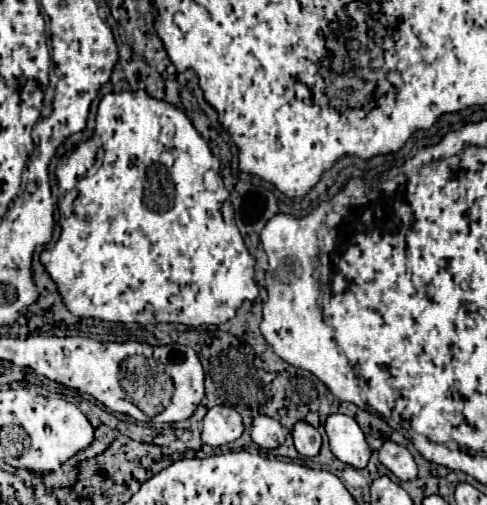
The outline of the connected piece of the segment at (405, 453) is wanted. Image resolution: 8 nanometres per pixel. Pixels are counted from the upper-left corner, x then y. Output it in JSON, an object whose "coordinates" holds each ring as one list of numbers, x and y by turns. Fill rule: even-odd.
{"coordinates":[[384,441,384,445,378,449,378,459,400,481,410,481,410,479,416,479,418,475,416,461,404,445,398,445,394,441]]}

